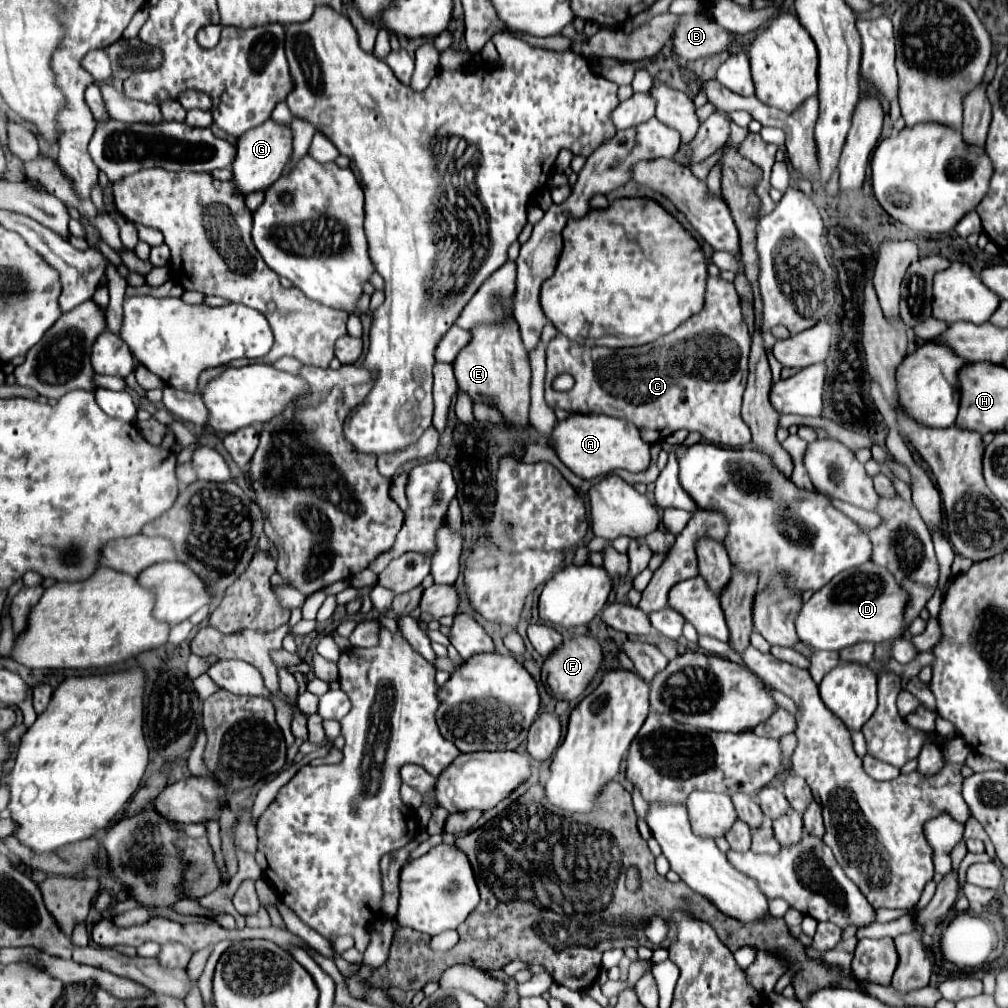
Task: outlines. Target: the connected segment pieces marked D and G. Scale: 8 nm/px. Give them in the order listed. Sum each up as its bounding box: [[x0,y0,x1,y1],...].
[[795,562,909,650],[233,120,293,194]]

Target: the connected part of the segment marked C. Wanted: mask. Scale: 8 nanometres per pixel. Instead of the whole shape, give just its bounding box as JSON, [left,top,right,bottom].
[545,276,751,448]

